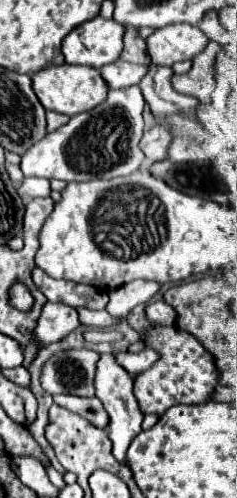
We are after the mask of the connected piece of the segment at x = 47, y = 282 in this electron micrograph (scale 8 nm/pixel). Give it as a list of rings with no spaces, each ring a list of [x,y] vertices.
[[[39,267],[31,271],[31,279],[35,287],[49,299],[59,301],[71,307],[87,307],[87,309],[105,309],[109,297],[99,289],[91,289],[91,285],[75,283],[75,281],[59,281],[43,273]]]

